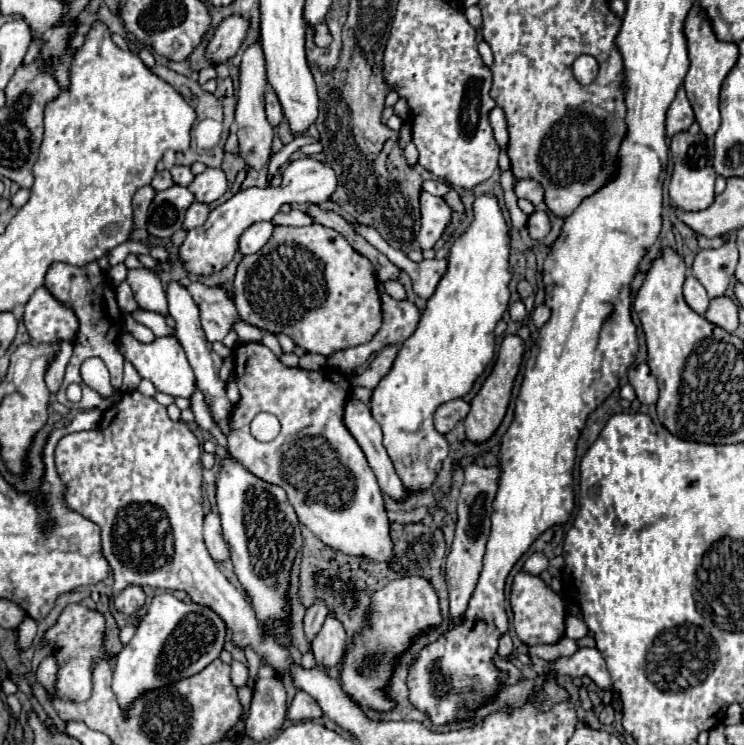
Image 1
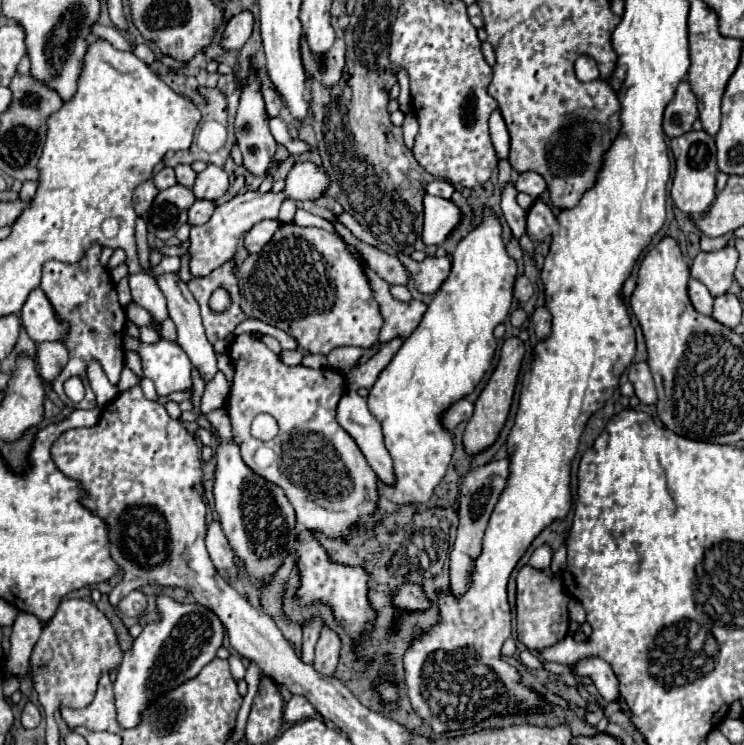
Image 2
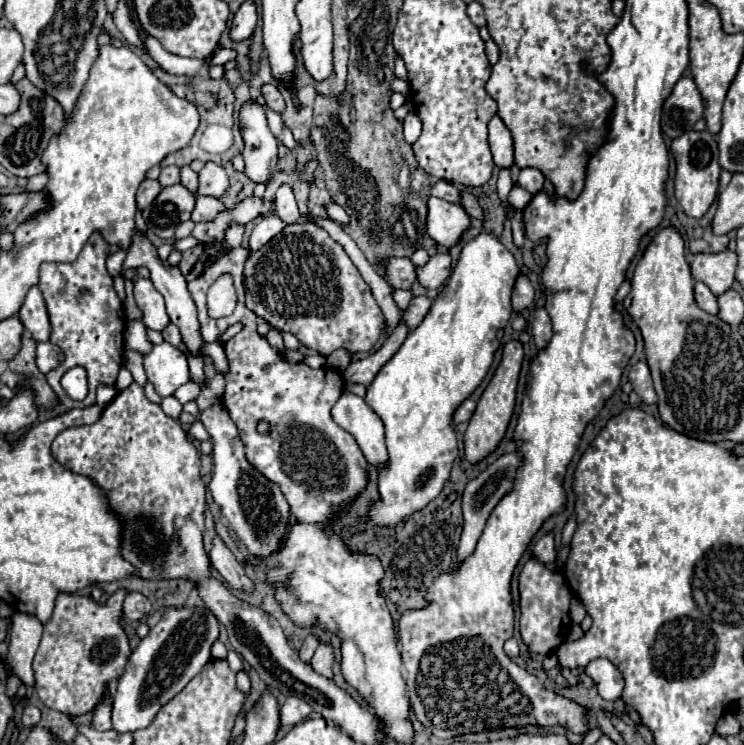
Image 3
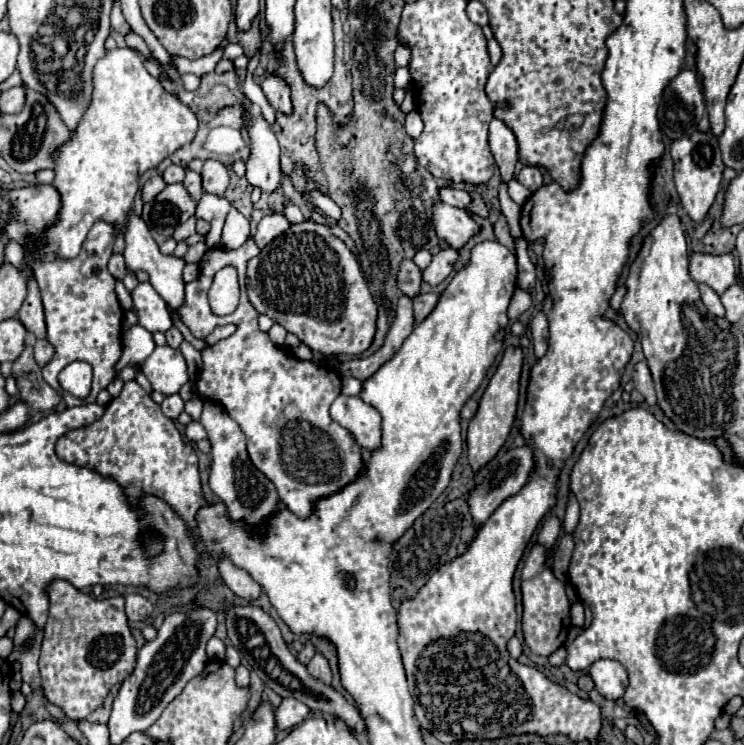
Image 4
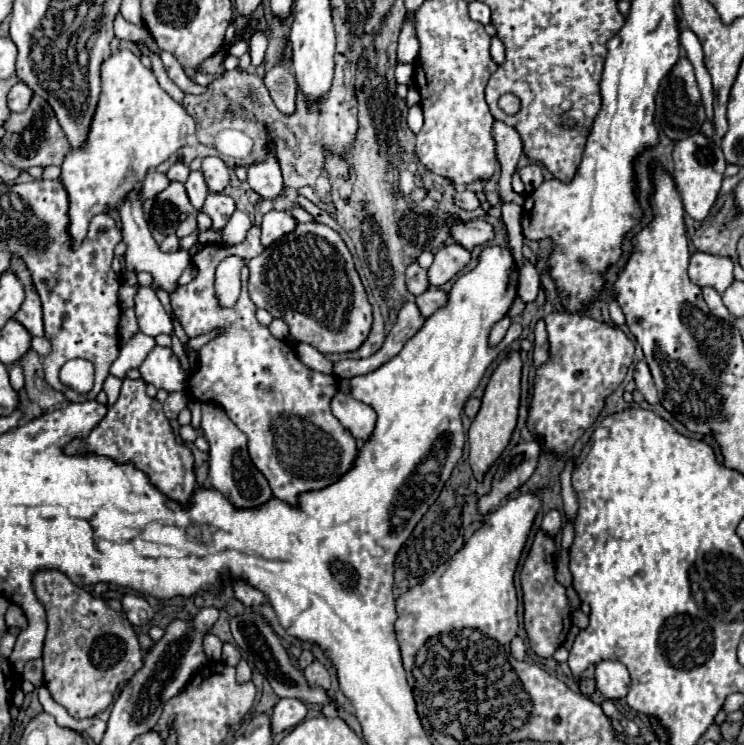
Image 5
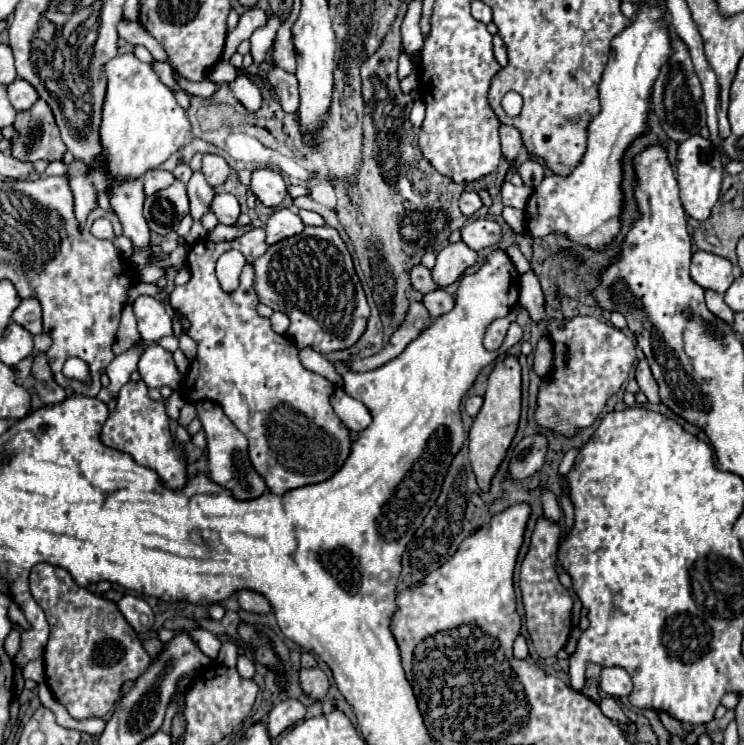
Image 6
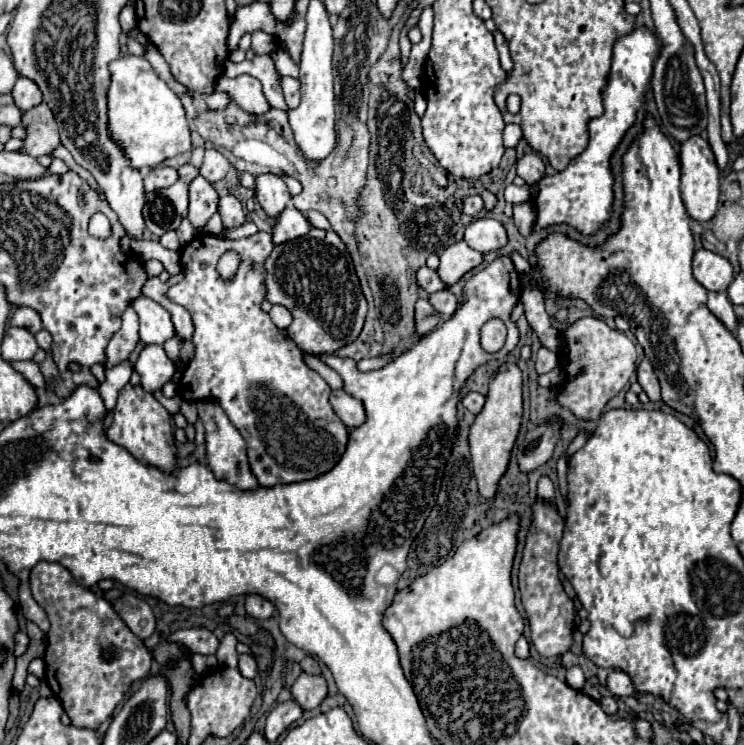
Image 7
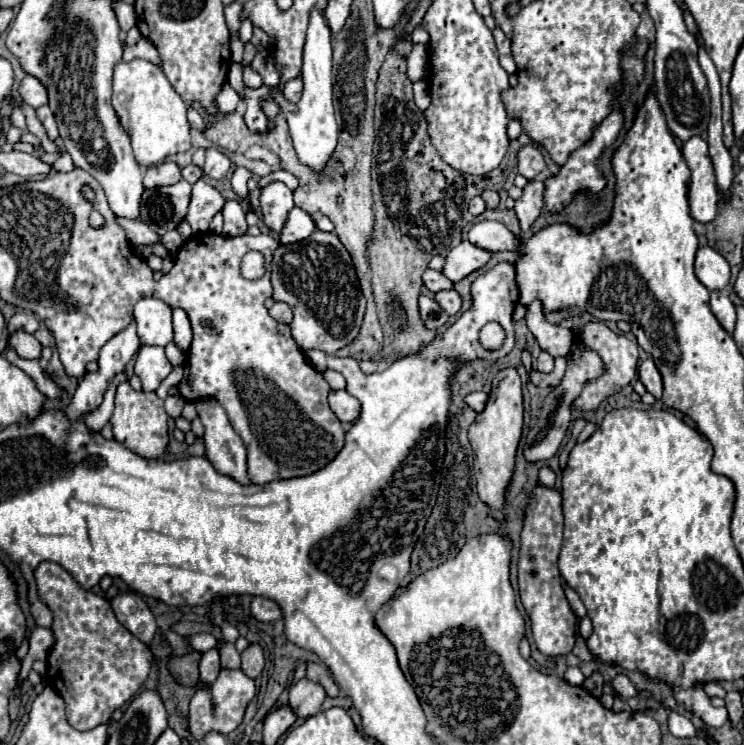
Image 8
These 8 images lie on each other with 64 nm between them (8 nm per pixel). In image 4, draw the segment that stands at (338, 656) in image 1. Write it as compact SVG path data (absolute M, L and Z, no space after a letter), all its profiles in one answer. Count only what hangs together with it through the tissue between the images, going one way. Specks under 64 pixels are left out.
M316 654L306 668L308 668L308 672L310 672L312 678L316 678L316 680L320 680L320 682L324 682L324 684L330 684L332 672L330 672L330 668L328 668L328 660L326 660L322 654Z

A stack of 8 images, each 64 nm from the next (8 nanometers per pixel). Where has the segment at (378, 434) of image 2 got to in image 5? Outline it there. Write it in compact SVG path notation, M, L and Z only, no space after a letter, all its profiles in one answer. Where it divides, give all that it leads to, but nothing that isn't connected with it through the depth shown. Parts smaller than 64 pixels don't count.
M338 392L332 398L332 414L360 442L368 440L368 436L374 428L374 422L376 422L376 412L370 406L366 406L364 402L356 400L344 392Z

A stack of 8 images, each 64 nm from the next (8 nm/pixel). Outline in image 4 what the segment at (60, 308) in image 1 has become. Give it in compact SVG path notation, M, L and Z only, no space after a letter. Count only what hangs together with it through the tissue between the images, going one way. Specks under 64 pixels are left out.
M28 276L28 296L18 310L18 320L26 326L28 332L32 332L36 338L46 336L46 326L44 326L44 312L42 312L42 300L38 292L38 284L34 276Z

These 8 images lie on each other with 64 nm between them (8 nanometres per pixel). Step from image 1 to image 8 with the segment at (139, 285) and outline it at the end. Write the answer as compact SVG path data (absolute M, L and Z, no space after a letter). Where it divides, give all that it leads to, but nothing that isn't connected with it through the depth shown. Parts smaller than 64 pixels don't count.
M142 298L134 308L142 344L166 346L172 342L172 308L158 298Z

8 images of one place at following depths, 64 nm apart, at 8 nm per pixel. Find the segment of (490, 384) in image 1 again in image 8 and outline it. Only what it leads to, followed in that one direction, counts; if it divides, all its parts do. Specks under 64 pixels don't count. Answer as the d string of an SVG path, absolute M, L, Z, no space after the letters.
M514 368L498 372L494 382L496 384L492 386L486 408L476 416L474 424L468 430L468 440L474 450L474 476L478 482L478 496L488 508L500 510L506 500L506 490L512 484L516 450L522 436L522 390L520 376Z

